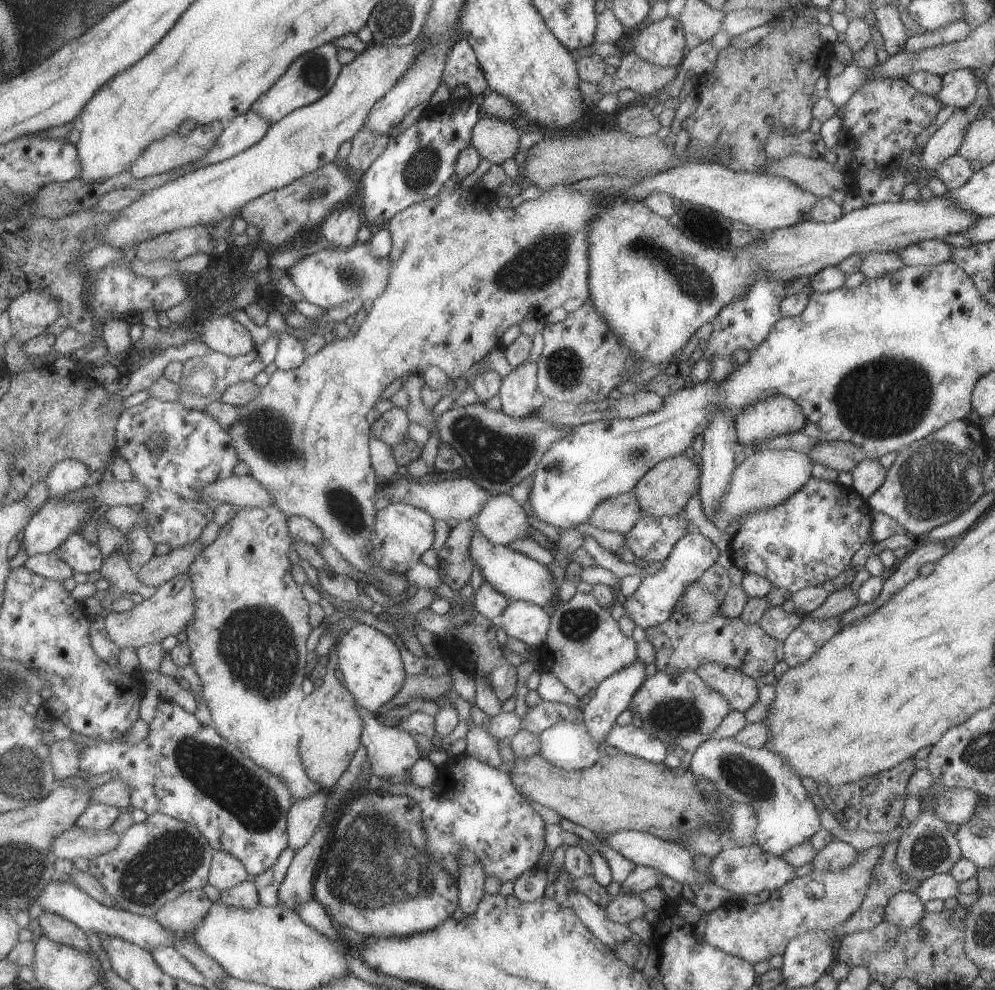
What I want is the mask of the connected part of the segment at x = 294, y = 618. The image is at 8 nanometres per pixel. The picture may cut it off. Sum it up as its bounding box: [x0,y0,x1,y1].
[184,505,321,800]

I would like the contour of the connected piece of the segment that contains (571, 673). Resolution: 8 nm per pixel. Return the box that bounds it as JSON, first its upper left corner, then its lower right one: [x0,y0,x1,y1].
[537,592,637,698]

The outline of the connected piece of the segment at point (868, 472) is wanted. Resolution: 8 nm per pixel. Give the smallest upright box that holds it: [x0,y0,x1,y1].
[850,458,886,500]

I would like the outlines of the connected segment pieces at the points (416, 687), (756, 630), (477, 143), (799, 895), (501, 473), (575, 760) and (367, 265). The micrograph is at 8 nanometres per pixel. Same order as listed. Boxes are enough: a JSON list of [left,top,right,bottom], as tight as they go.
[[377,670,452,718],[644,599,784,682],[469,114,522,165],[675,845,883,965],[401,374,569,494],[538,721,604,771],[287,242,391,310]]

